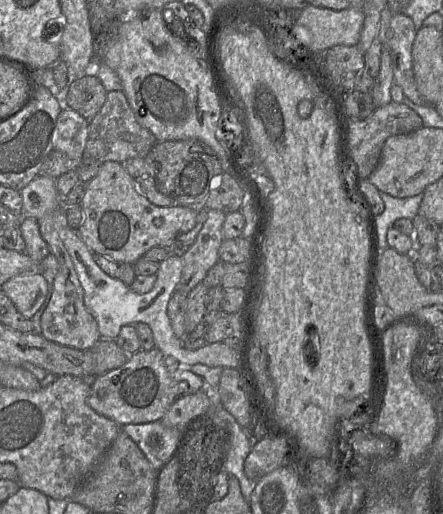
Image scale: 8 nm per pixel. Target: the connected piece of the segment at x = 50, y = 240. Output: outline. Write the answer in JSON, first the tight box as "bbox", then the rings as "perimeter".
{"bbox":[36,208,101,350],"perimeter":[[[60,208],[36,219],[41,237],[48,244],[49,252],[55,256],[59,264],[59,271],[53,281],[52,294],[41,316],[41,335],[47,340],[62,346],[87,350],[94,346],[101,339],[101,336],[96,320],[84,305],[83,288],[78,279],[72,259],[57,232],[58,216],[60,216]]]}

